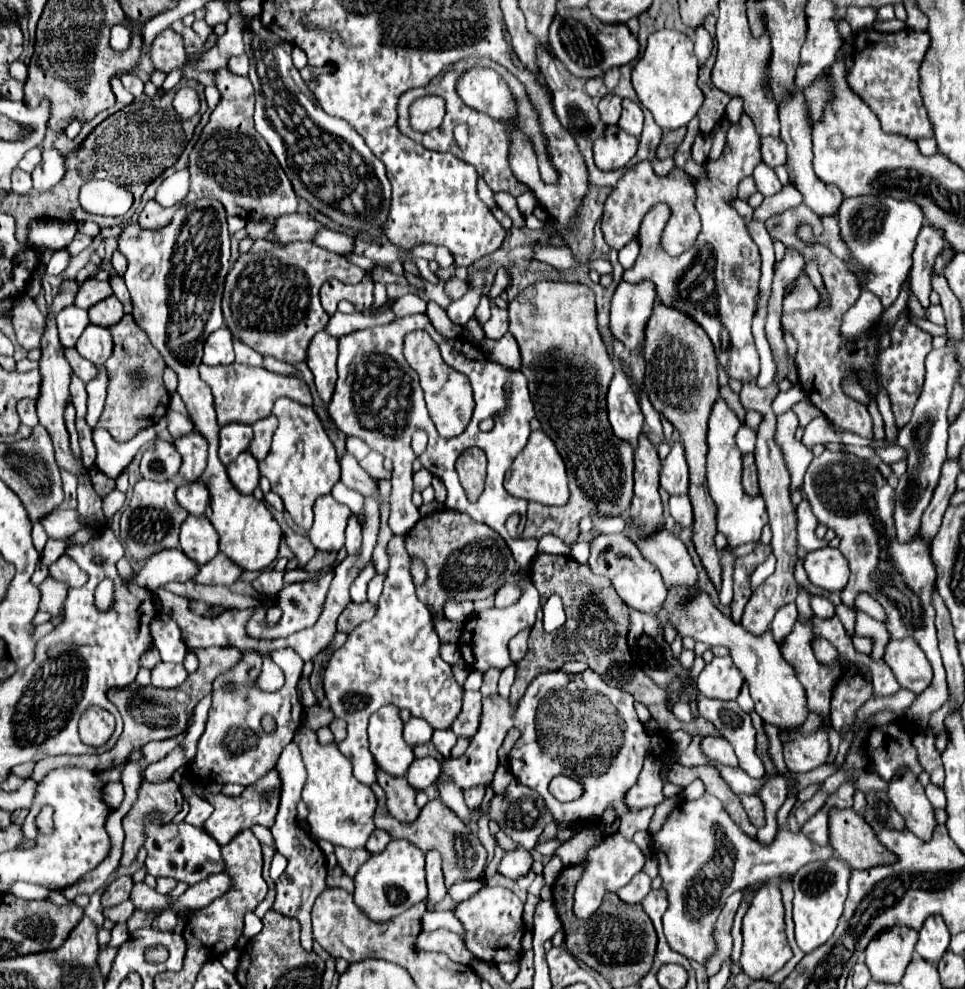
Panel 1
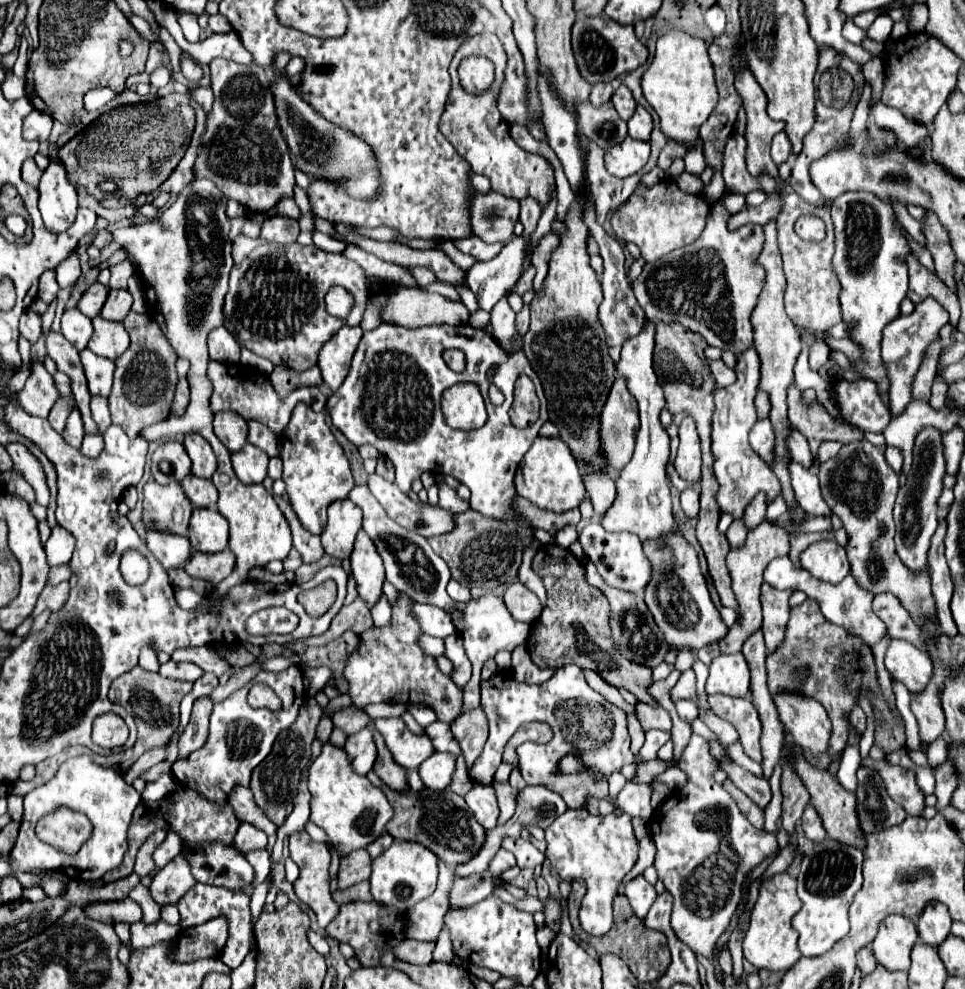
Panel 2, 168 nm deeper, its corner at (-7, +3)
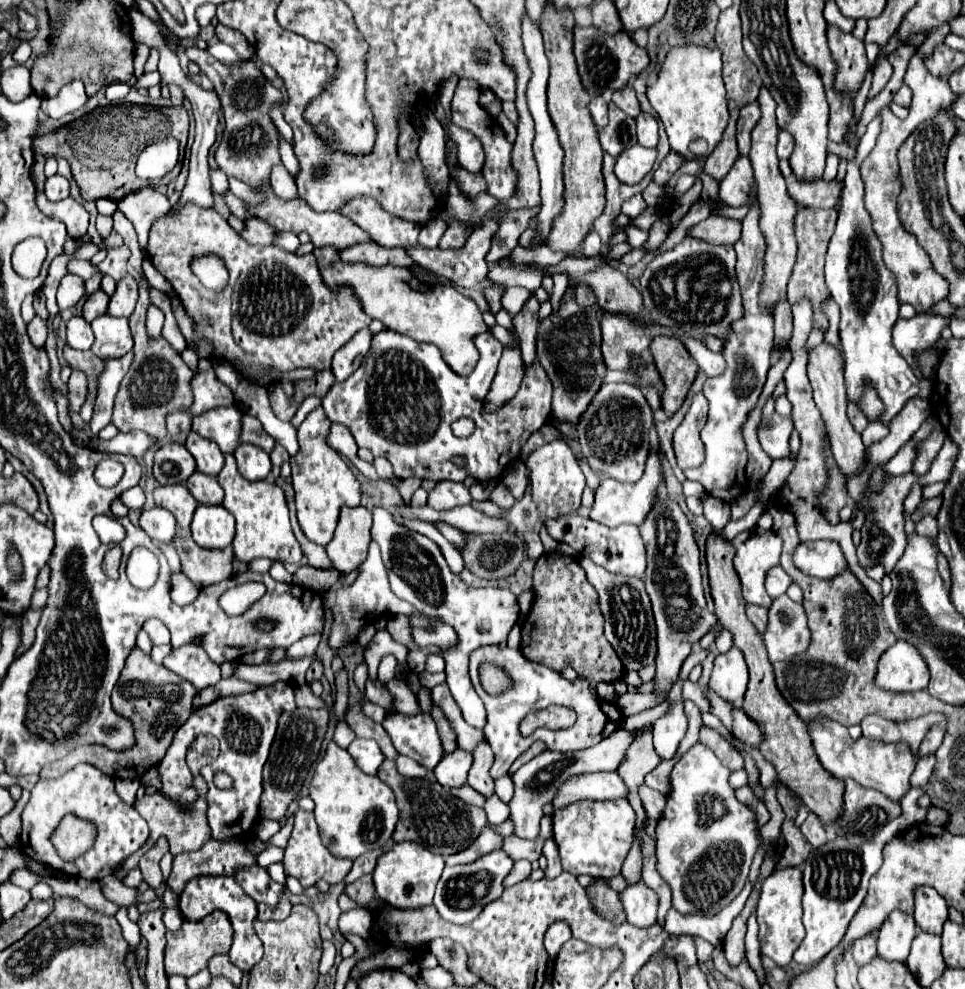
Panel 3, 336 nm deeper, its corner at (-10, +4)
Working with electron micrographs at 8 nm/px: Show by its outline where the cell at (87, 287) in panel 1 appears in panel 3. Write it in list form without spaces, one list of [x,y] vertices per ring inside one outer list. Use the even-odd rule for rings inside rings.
[[[102,290],[94,292],[92,296],[88,296],[86,302],[84,302],[84,308],[82,308],[82,318],[84,318],[86,322],[92,322],[96,316],[106,314],[108,300],[110,300],[110,298],[108,298]]]

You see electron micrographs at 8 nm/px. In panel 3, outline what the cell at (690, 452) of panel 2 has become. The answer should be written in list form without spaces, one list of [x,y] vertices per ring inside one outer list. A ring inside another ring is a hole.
[[[694,394],[682,424],[674,432],[674,454],[682,470],[696,468],[704,460],[704,444],[700,440],[700,430],[704,428],[706,412],[708,402],[704,400],[704,394]]]

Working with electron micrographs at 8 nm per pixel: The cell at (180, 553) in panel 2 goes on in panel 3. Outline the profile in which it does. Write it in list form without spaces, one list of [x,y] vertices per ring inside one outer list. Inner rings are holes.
[[[154,506],[152,510],[142,510],[140,528],[154,542],[170,542],[176,534],[176,520],[168,510],[164,510],[160,506]]]

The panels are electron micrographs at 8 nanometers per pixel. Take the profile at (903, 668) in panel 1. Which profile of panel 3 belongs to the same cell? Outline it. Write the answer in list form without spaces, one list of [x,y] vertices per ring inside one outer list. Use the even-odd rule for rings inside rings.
[[[898,640],[878,660],[876,686],[890,692],[916,692],[928,686],[928,666],[912,644]]]

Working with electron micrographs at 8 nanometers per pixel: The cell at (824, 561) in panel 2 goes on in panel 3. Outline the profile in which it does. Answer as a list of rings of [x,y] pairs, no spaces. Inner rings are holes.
[[[814,540],[800,542],[794,552],[794,566],[808,576],[834,578],[846,568],[846,558],[836,542]]]

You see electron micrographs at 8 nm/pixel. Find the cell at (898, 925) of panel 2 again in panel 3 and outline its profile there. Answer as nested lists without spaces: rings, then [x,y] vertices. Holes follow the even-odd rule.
[[[894,910],[878,930],[878,954],[890,962],[892,960],[906,962],[914,936],[916,936],[914,916]]]

